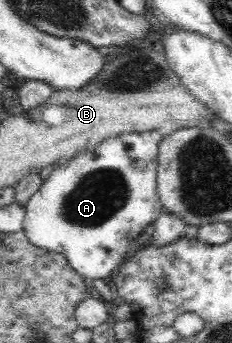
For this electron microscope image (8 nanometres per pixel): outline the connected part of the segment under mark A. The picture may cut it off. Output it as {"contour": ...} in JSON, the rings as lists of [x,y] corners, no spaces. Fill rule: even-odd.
{"contour":[[[160,130],[151,133],[123,133],[104,140],[97,149],[79,153],[75,159],[55,168],[50,177],[31,196],[25,205],[22,230],[31,245],[45,252],[59,253],[86,281],[103,279],[115,271],[126,259],[131,241],[139,233],[150,229],[163,206],[157,193],[158,143],[164,137]]]}

